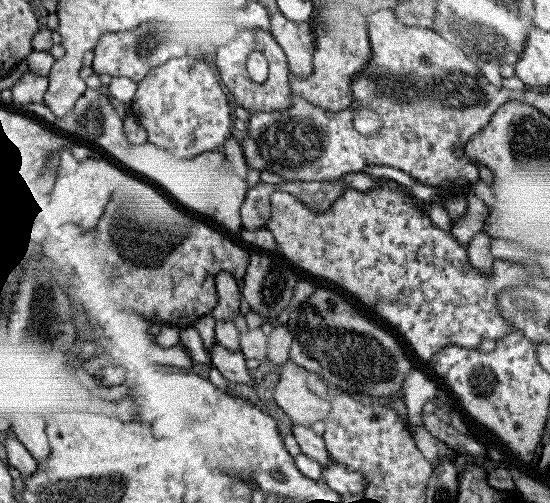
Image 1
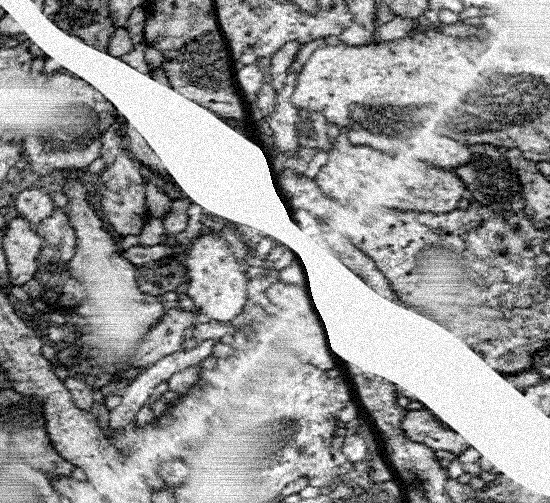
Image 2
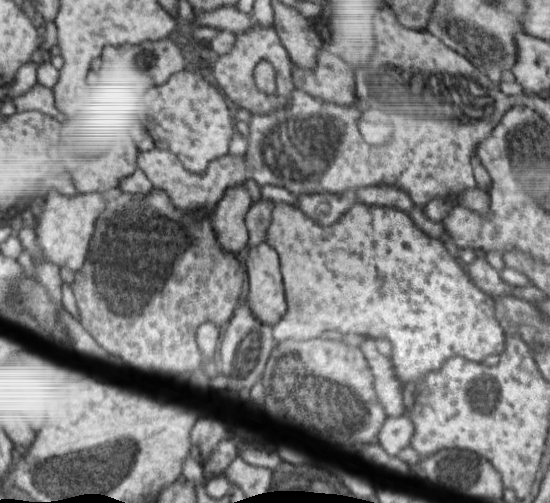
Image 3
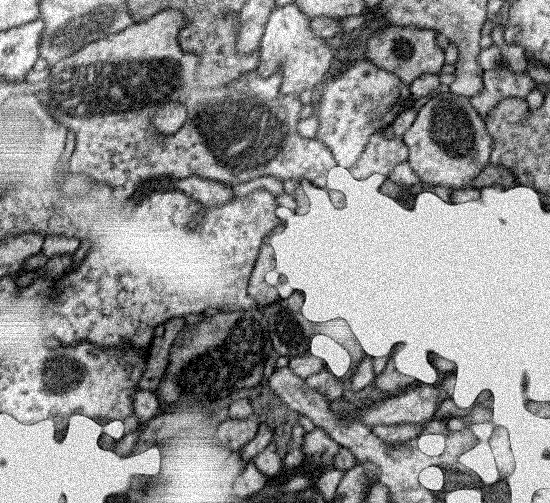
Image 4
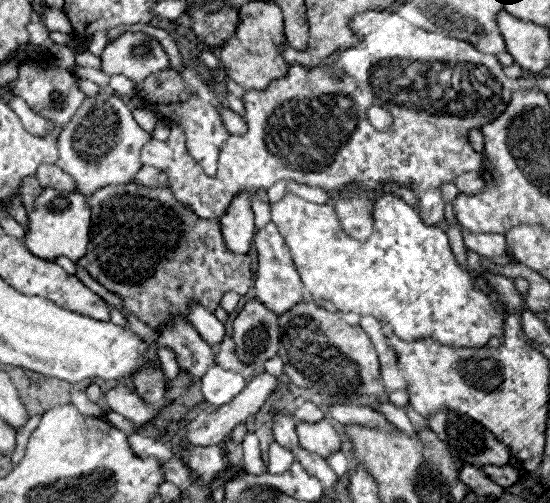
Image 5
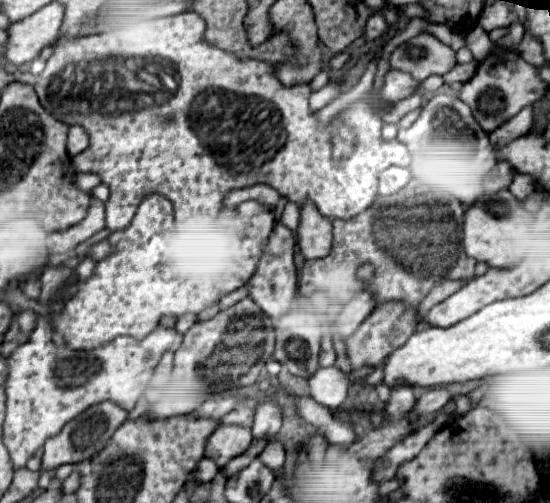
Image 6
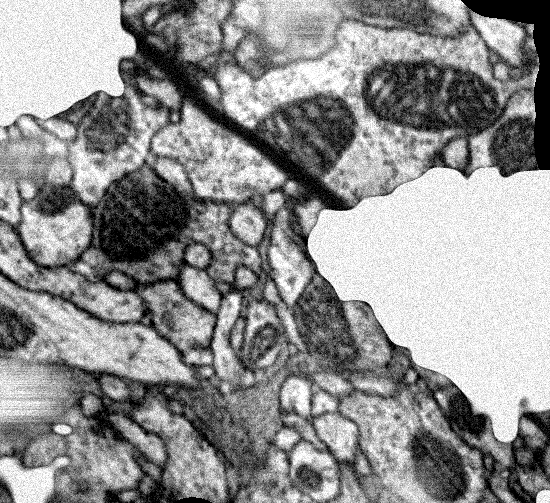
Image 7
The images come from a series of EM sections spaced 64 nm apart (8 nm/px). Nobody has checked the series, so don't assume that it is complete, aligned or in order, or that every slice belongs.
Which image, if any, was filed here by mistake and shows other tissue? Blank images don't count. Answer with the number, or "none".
2

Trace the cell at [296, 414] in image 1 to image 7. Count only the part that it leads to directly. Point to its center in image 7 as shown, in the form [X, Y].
[342, 435]

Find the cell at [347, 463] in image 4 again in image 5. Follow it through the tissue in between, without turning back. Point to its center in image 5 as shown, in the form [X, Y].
[205, 461]

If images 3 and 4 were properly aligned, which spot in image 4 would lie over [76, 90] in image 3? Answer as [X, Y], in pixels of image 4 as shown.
[465, 74]

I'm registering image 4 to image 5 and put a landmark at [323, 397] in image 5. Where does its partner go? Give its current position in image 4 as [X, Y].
[226, 397]

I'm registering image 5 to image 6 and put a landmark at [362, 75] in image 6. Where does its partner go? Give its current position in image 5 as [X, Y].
[187, 75]

